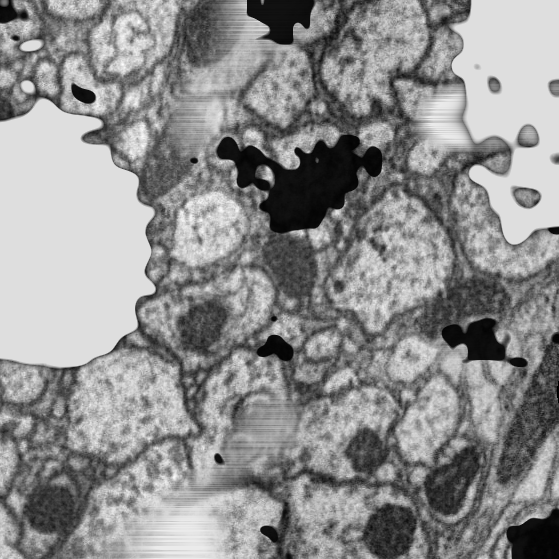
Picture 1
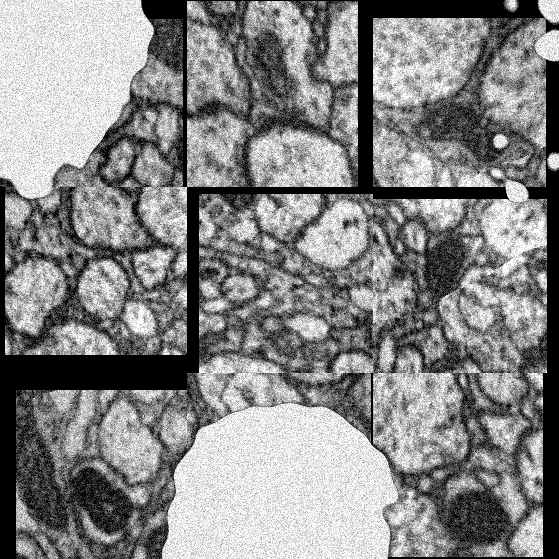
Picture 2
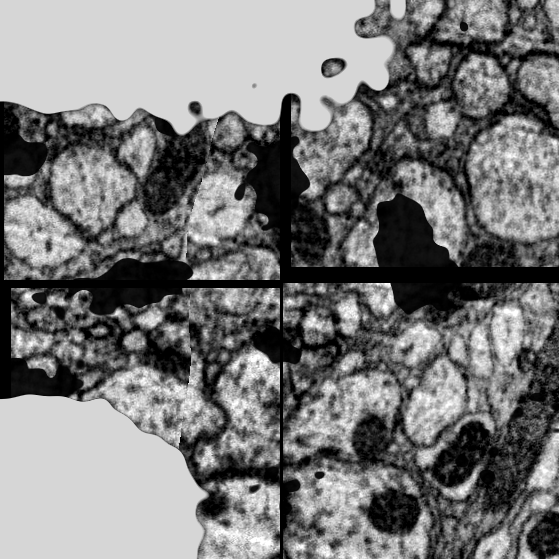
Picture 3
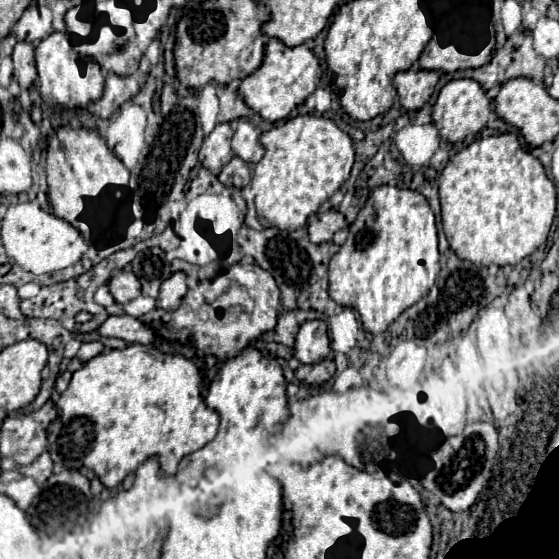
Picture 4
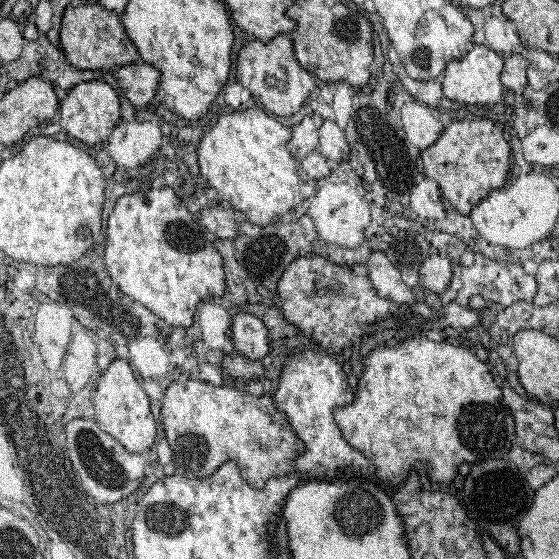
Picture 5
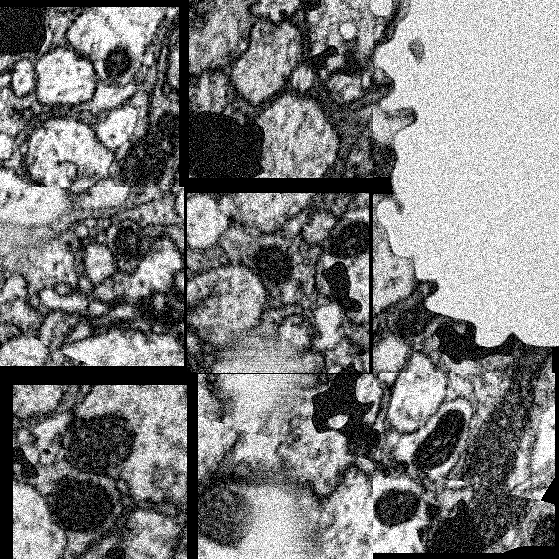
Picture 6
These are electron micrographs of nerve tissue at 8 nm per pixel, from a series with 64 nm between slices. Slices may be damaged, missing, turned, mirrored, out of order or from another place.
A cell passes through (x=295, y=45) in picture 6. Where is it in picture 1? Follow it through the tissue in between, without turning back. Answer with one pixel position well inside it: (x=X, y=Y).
(x=280, y=94)

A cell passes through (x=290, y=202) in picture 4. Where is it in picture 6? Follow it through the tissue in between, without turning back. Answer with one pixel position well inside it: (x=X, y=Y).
(x=292, y=150)

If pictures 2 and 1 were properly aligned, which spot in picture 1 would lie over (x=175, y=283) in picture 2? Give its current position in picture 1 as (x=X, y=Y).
(x=391, y=115)

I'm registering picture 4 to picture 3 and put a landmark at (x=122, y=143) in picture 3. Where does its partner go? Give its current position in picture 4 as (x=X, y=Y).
(x=111, y=131)

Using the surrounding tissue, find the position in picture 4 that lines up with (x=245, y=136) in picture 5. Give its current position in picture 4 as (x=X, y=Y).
(x=308, y=138)

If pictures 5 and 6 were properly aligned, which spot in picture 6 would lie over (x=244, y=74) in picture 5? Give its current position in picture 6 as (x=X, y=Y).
(x=295, y=59)

